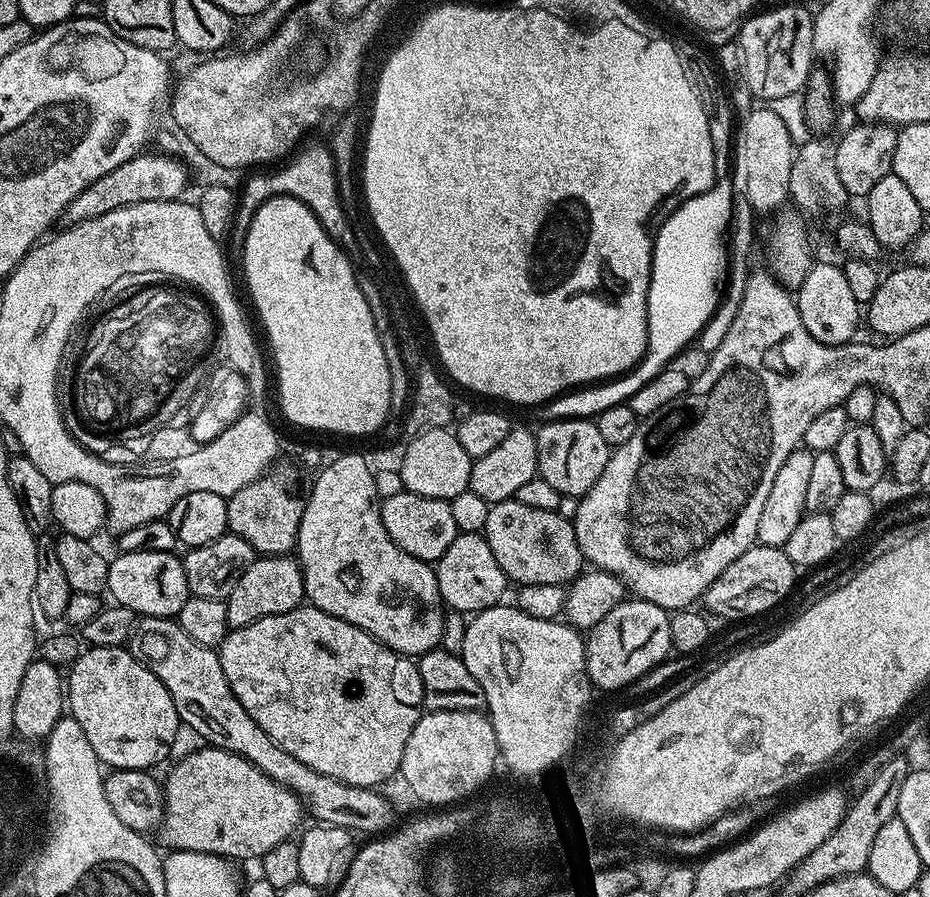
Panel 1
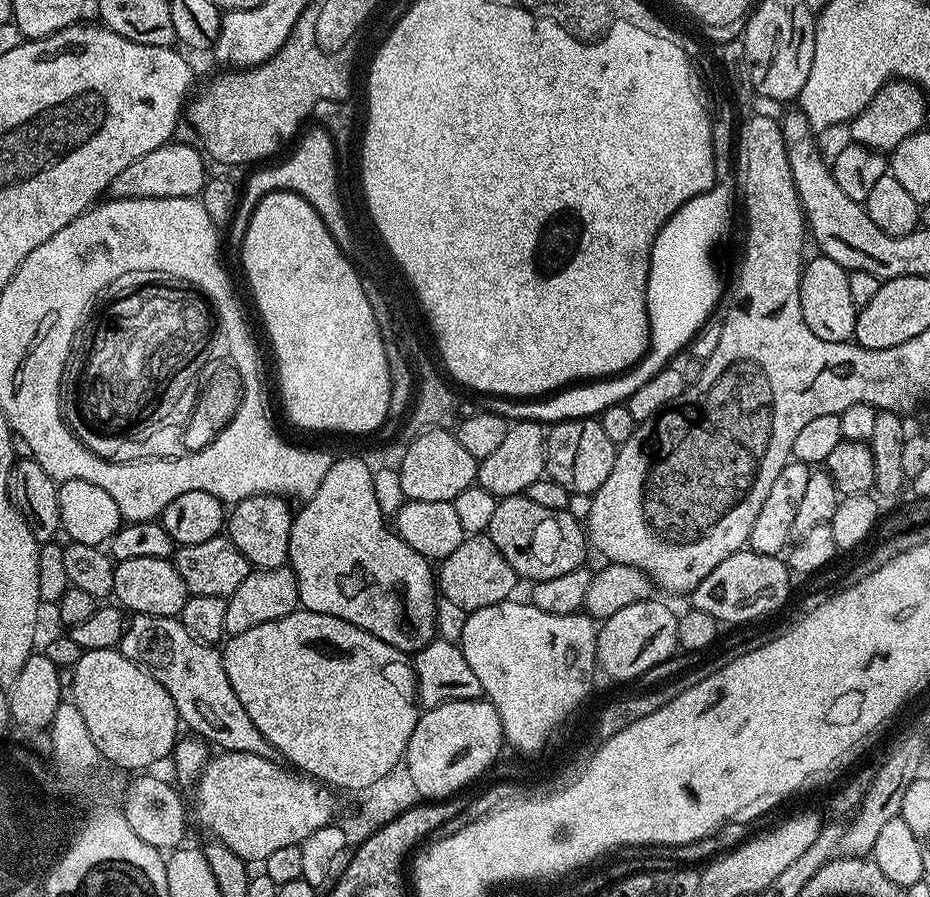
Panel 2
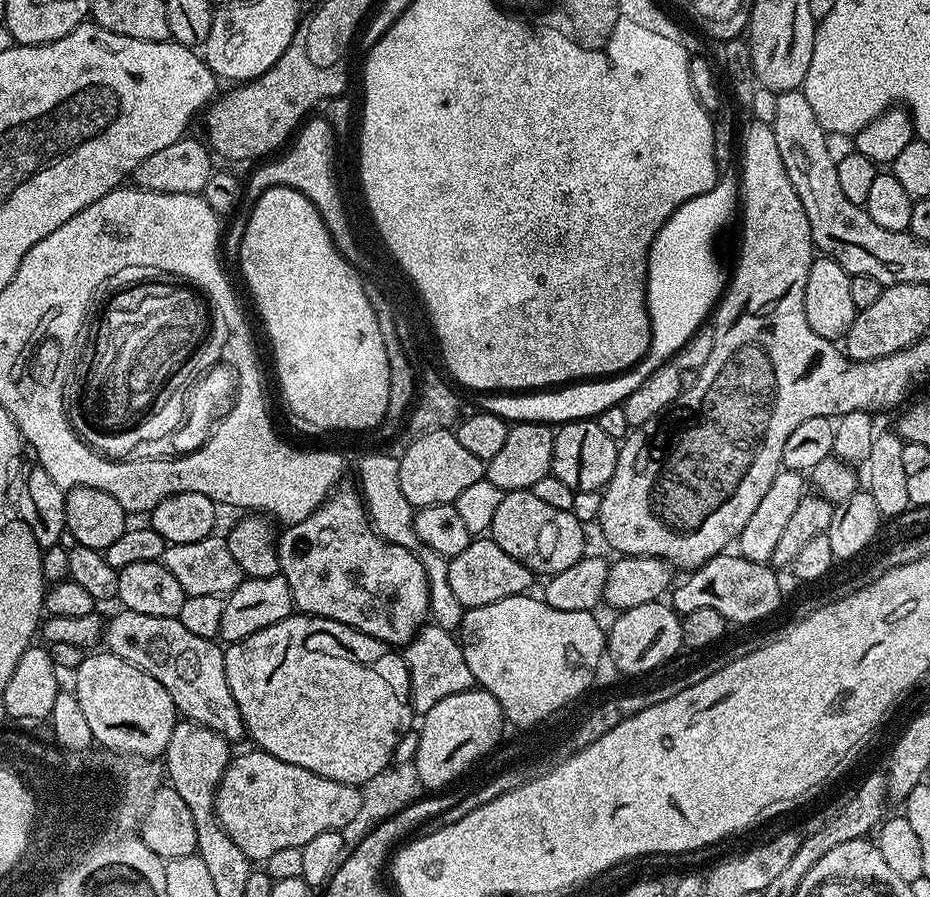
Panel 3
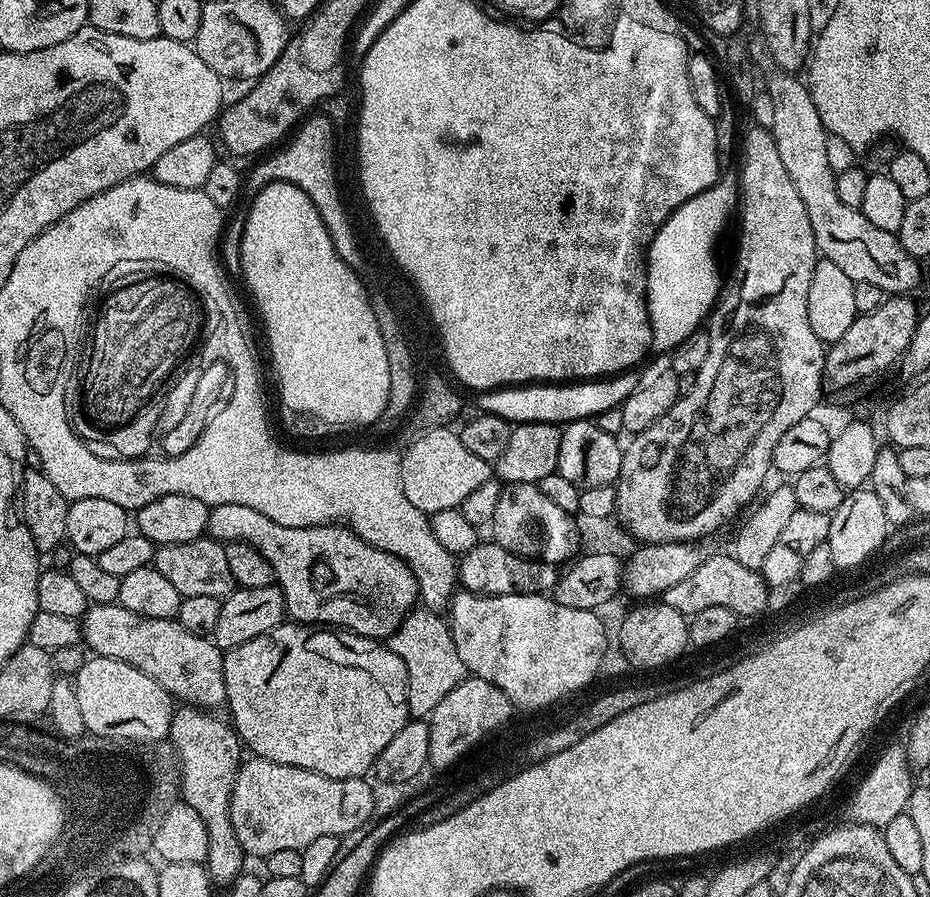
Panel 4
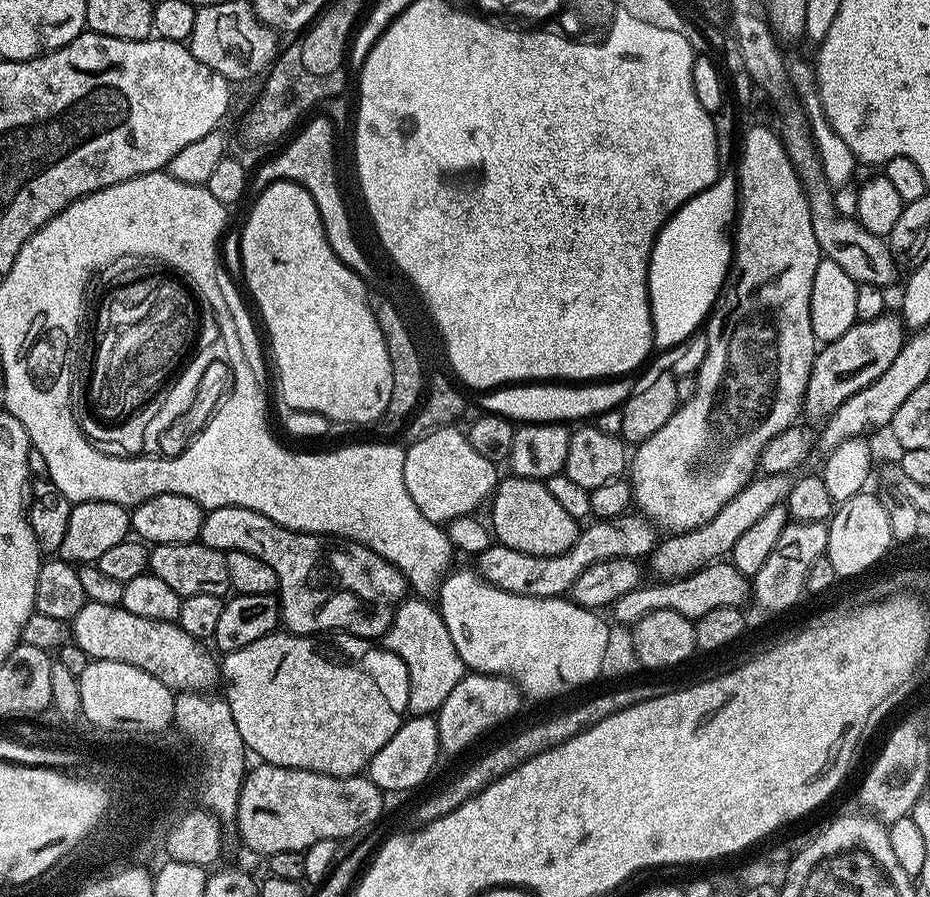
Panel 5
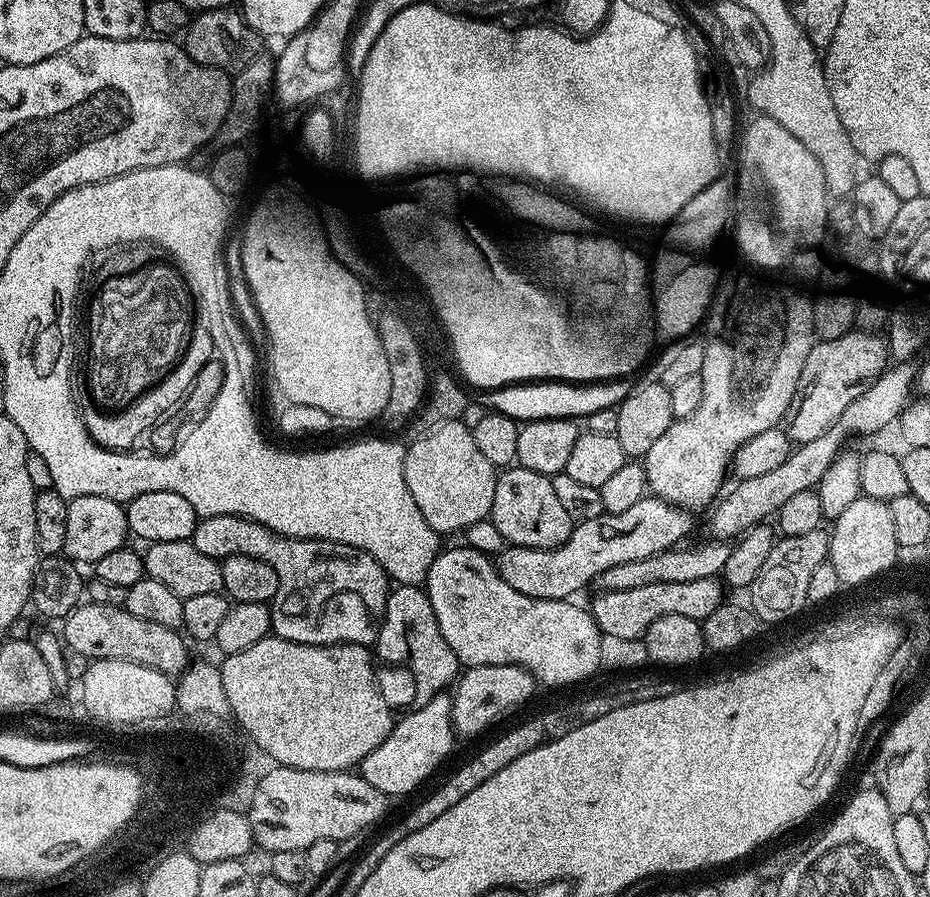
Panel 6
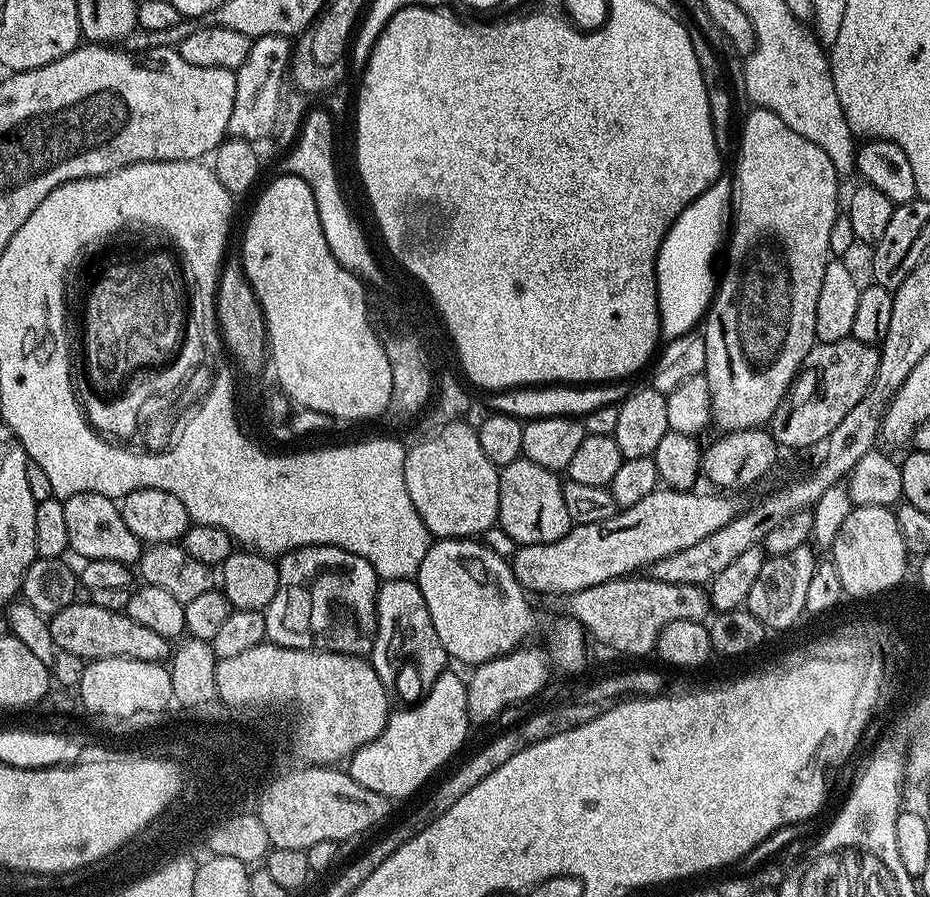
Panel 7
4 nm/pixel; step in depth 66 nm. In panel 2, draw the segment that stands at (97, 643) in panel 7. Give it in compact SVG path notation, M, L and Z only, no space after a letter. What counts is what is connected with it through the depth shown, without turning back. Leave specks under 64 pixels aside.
M133 615L121 635L118 651L145 668L169 692L177 717L183 723L185 720L197 737L226 752L249 752L273 759L272 743L254 726L246 706L238 702L230 678L226 678L223 655L213 645L190 638L177 617Z

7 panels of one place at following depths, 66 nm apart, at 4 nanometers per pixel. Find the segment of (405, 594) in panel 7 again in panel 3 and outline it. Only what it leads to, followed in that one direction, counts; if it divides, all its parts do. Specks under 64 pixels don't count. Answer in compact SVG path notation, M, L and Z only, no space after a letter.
M435 622L425 623L402 652L404 665L408 667L408 691L412 707L423 714L442 702L442 698L450 698L450 694L462 694L474 687L470 674L470 666L466 666L466 658L460 649L459 639L453 633L442 630Z

